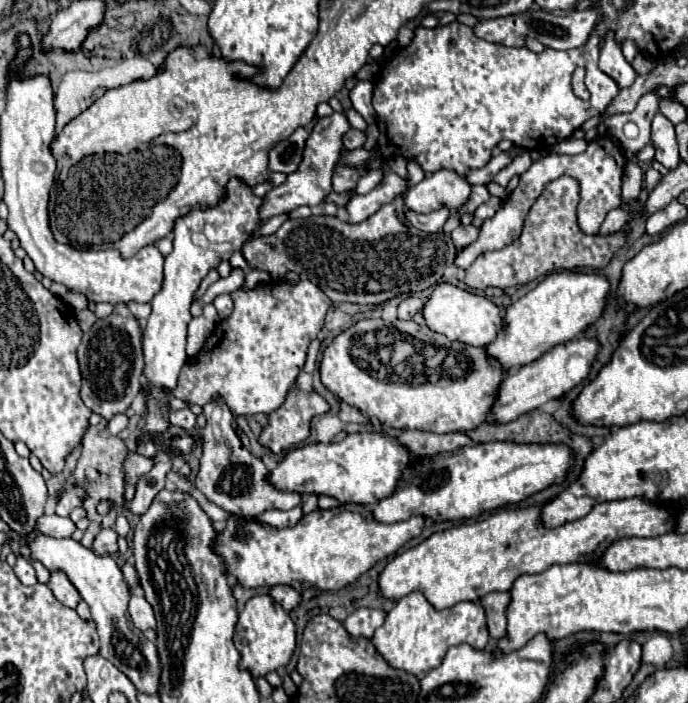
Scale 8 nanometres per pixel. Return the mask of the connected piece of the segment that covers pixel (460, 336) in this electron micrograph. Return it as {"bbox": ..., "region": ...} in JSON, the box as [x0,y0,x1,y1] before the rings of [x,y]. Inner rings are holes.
{"bbox":[423,283,503,347],"region":[[[439,283],[433,289],[433,295],[427,299],[423,307],[423,319],[431,331],[441,333],[451,341],[461,341],[473,347],[487,347],[487,343],[495,339],[497,331],[503,325],[501,309],[495,303],[491,303],[483,295],[463,291],[451,283]]]}

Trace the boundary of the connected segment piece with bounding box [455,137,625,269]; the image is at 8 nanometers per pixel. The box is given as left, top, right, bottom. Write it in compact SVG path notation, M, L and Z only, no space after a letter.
M609 137L603 139L593 139L589 141L589 147L579 153L579 155L555 155L549 153L545 157L541 157L539 161L535 161L523 175L521 181L517 185L517 189L507 197L507 201L501 205L501 209L487 221L483 221L481 225L481 233L477 237L475 243L463 247L457 257L455 257L455 265L461 269L467 269L481 253L485 251L495 251L495 249L503 249L505 245L513 243L523 229L523 221L531 209L531 205L537 201L537 197L543 193L543 189L555 181L557 177L569 175L579 183L579 195L581 201L577 205L577 223L581 227L583 233L591 235L591 233L599 233L599 227L605 219L605 215L621 205L621 177L623 177L623 169L625 169L625 157L619 151L619 145L615 147L615 141L611 141Z

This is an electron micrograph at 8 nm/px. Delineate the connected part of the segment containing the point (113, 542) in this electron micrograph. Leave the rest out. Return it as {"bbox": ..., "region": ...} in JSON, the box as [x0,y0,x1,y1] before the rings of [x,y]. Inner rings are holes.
{"bbox":[93,529,117,555],"region":[[[101,529],[95,537],[93,549],[101,555],[115,555],[117,553],[117,533],[115,529]]]}

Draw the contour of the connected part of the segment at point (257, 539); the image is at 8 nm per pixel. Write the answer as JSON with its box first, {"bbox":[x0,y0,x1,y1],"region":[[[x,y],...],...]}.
{"bbox":[211,509,423,591],"region":[[[317,509],[303,515],[297,525],[285,529],[275,529],[257,519],[229,515],[225,529],[213,537],[211,549],[223,559],[225,573],[245,589],[289,585],[301,591],[303,585],[303,589],[337,591],[351,585],[377,561],[395,553],[405,541],[419,535],[421,527],[423,517],[385,525],[373,521],[371,511],[367,509],[365,515],[347,509]]]}

